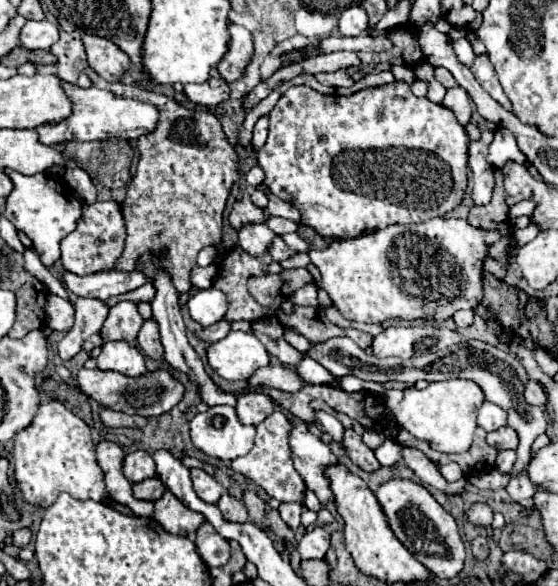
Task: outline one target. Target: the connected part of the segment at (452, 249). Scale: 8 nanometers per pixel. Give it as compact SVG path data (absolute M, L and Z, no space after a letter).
M430 219L412 225L390 225L380 231L364 233L354 239L336 239L322 251L310 251L310 261L320 271L320 281L310 281L300 287L290 299L294 305L318 305L318 291L324 289L336 309L350 321L386 323L392 319L434 319L446 321L458 309L476 309L484 297L482 263L488 247L500 239L498 231L472 227L466 219Z

